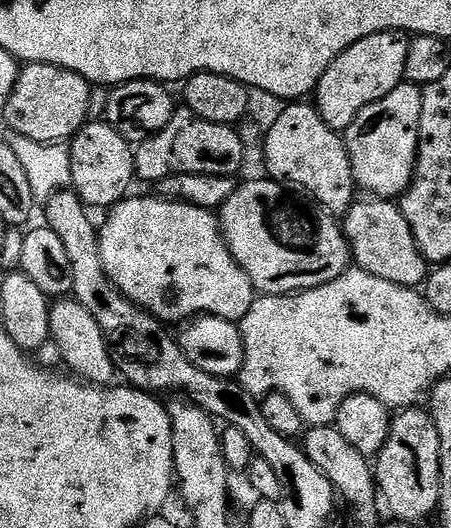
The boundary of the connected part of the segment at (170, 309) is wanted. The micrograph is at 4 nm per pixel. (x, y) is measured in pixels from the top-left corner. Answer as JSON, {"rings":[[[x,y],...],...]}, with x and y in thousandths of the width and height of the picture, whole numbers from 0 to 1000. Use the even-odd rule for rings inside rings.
{"rings":[[[341,367],[295,371],[251,388],[239,402],[244,411],[222,424],[222,489],[246,538],[317,591],[368,617],[401,616],[443,598],[537,608],[550,587],[559,587],[568,555],[550,519],[541,519],[541,511],[519,494],[492,455],[486,411],[468,396],[410,386],[406,379],[373,379]]]}

